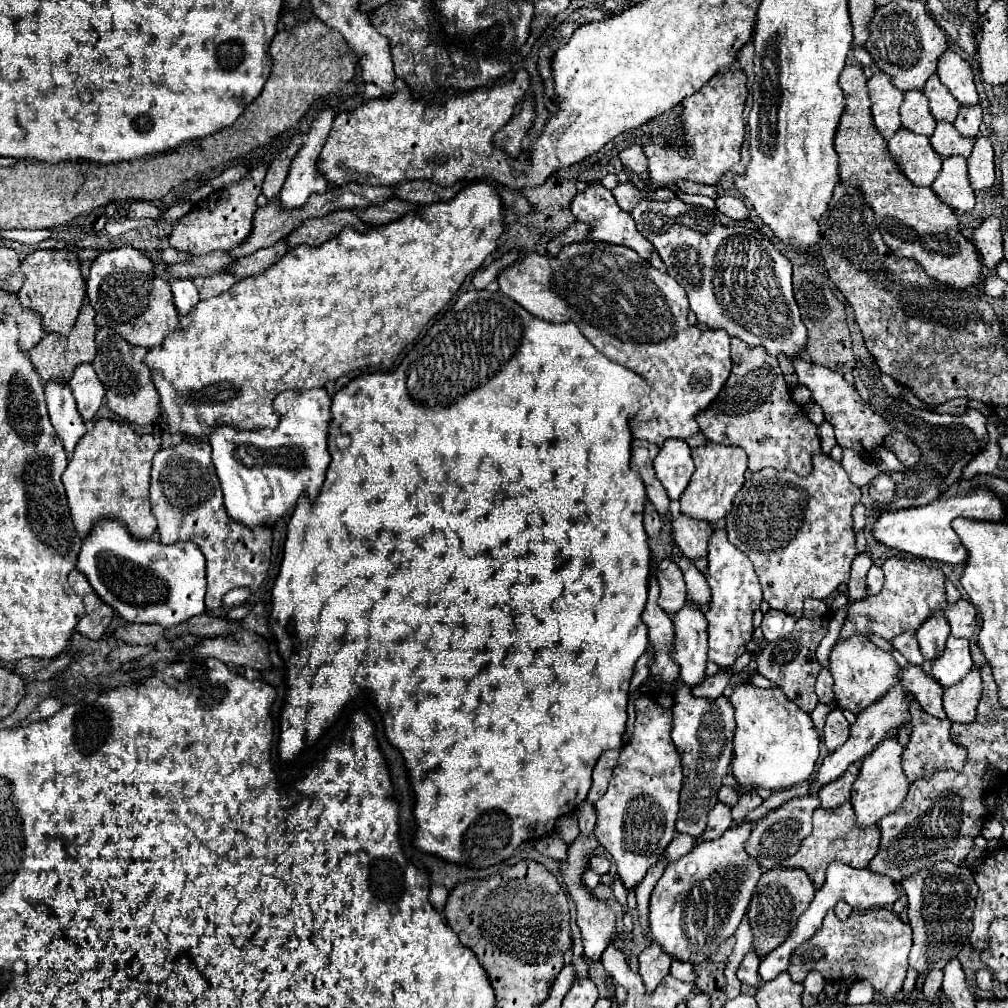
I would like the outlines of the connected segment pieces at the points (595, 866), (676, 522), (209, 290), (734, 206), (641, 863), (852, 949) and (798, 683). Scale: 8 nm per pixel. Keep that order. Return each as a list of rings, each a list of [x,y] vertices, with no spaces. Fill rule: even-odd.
[[[593,856],[593,858],[591,858],[591,864],[589,864],[589,868],[591,868],[593,872],[597,872],[597,874],[607,874],[607,872],[609,872],[609,868],[611,868],[611,862],[609,862],[607,858]]]
[[[685,514],[671,520],[675,546],[691,560],[699,556],[707,556],[707,542],[713,532],[711,524],[699,522],[695,518],[687,518]]]
[[[222,273],[209,277],[196,277],[193,282],[199,291],[201,300],[207,300],[207,298],[227,292],[238,280],[233,274]],[[225,280],[229,280],[229,282],[225,282]]]
[[[721,196],[715,200],[715,204],[731,220],[749,220],[747,204],[735,196]]]
[[[641,694],[635,700],[635,730],[619,756],[607,792],[595,802],[595,836],[611,854],[617,876],[627,890],[635,890],[647,870],[657,864],[675,836],[679,810],[679,792],[683,784],[679,754],[671,742],[671,710],[657,704],[653,694]]]
[[[873,908],[867,912],[853,912],[849,920],[841,922],[829,910],[823,926],[803,946],[791,954],[787,974],[793,982],[803,982],[811,970],[817,970],[825,980],[867,980],[883,998],[895,998],[903,986],[907,972],[907,958],[911,950],[911,926],[901,922],[891,910]]]
[[[807,598],[805,606],[803,606],[803,618],[797,620],[795,630],[791,634],[787,634],[785,638],[765,642],[757,656],[757,672],[761,676],[773,680],[785,692],[785,696],[807,714],[813,712],[813,708],[819,702],[817,694],[815,694],[815,678],[819,676],[821,666],[815,658],[815,650],[817,650],[821,638],[827,634],[831,616],[833,616],[833,612],[825,600]]]

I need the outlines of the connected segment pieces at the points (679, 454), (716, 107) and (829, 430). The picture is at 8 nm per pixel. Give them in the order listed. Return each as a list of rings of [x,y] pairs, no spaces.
[[[667,440],[653,460],[653,468],[667,496],[671,500],[679,500],[693,474],[693,458],[689,446],[683,440]]]
[[[741,70],[727,72],[723,76],[711,78],[711,82],[707,82],[697,94],[683,100],[683,130],[687,134],[687,146],[643,146],[649,158],[651,174],[651,184],[647,186],[647,190],[657,190],[661,186],[675,184],[675,180],[717,184],[721,176],[727,174],[731,166],[739,162],[739,150],[745,136],[745,124],[741,118],[747,100],[745,84],[747,76]]]
[[[823,422],[819,426],[819,438],[821,438],[821,450],[825,454],[831,452],[831,448],[837,444],[835,436],[833,436],[833,426],[829,422]]]

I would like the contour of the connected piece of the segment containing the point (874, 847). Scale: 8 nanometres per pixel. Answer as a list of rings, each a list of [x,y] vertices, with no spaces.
[[[845,802],[835,810],[817,808],[813,812],[813,832],[801,842],[799,852],[783,860],[781,866],[803,868],[811,876],[815,888],[821,888],[825,882],[825,870],[835,860],[849,864],[853,868],[865,868],[879,850],[879,838],[881,838],[881,832],[877,826],[869,826],[867,830],[859,830],[859,826],[855,826],[855,812],[851,802]]]

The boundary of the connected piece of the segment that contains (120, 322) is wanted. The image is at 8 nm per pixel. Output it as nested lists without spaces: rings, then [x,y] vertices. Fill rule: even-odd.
[[[123,246],[97,256],[87,278],[87,298],[97,312],[95,324],[107,326],[121,334],[131,346],[153,348],[161,346],[163,338],[179,330],[179,316],[173,304],[169,282],[159,276],[159,270],[147,254]]]

